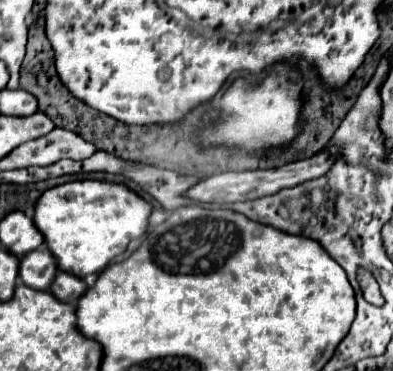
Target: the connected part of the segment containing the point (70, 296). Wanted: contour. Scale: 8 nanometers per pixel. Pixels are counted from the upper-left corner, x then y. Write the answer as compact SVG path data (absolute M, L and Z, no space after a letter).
M59 272L55 276L55 282L51 284L51 294L55 294L55 298L67 304L77 304L77 300L83 296L85 290L87 290L85 282L67 272Z

